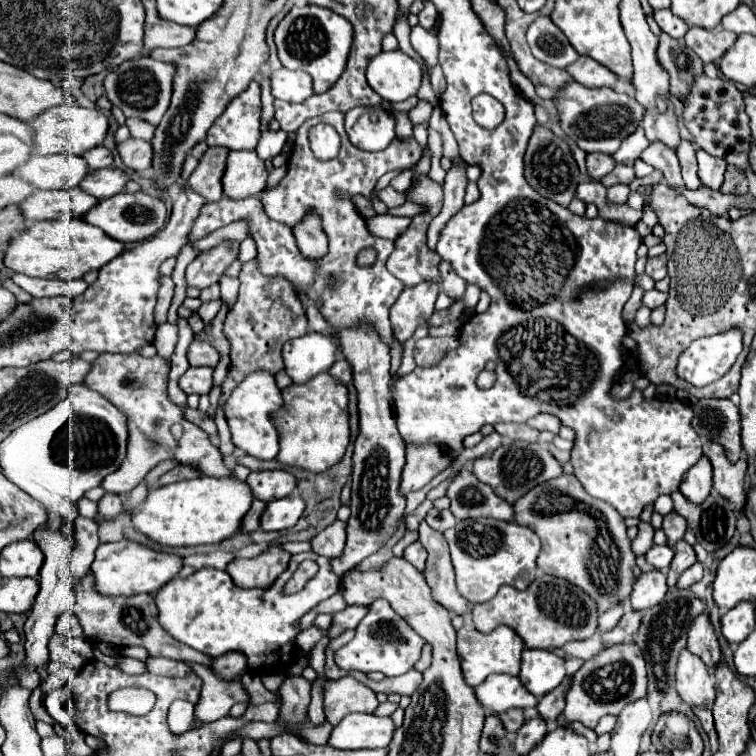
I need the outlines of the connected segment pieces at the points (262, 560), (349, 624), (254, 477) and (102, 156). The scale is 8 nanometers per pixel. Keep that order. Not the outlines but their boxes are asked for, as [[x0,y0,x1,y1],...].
[[226,544,290,588],[328,606,368,638],[246,470,296,502],[82,146,112,170]]

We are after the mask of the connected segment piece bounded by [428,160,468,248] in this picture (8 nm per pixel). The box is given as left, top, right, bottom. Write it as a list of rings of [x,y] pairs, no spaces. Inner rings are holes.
[[[452,160],[452,168],[446,174],[444,180],[444,206],[442,212],[432,220],[430,228],[428,228],[428,246],[434,248],[440,228],[444,228],[444,224],[454,216],[454,212],[458,212],[464,206],[464,192],[466,192],[466,166],[462,162]]]

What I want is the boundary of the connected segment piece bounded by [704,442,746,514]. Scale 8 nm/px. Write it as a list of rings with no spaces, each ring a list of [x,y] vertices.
[[[706,442],[704,444],[704,454],[710,458],[714,466],[714,490],[726,498],[738,514],[744,514],[746,506],[746,482],[744,482],[744,472],[746,472],[746,460],[738,460],[732,464],[724,450],[716,442]]]

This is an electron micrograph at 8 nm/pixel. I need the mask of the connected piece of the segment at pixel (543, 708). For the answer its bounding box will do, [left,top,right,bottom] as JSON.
[536,674,572,720]

